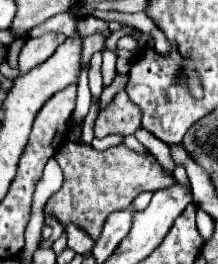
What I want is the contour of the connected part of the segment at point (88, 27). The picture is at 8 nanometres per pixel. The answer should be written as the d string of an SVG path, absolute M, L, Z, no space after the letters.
M81 16L76 19L77 31L82 37L93 35L94 33L102 33L108 38L111 34L107 23L104 20L97 19L93 16Z

